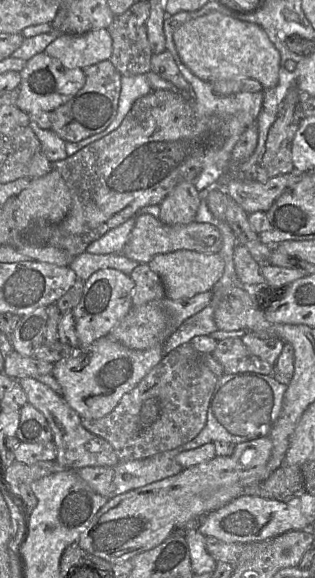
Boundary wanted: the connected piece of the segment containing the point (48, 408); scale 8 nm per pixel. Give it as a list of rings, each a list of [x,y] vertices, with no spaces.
[[[24,377],[18,381],[27,396],[28,403],[45,416],[51,428],[57,450],[57,463],[65,468],[79,470],[88,466],[110,467],[120,462],[113,447],[103,438],[85,429],[81,423],[82,418],[61,395],[32,377]]]

